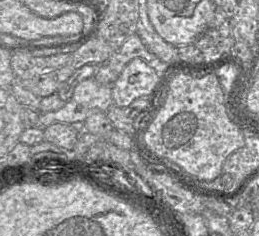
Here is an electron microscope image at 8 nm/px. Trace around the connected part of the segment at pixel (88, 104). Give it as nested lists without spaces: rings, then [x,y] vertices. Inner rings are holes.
[[[93,77],[83,80],[61,109],[41,114],[34,127],[45,129],[56,122],[81,126],[90,112],[106,112],[114,104],[111,88],[100,84]]]

